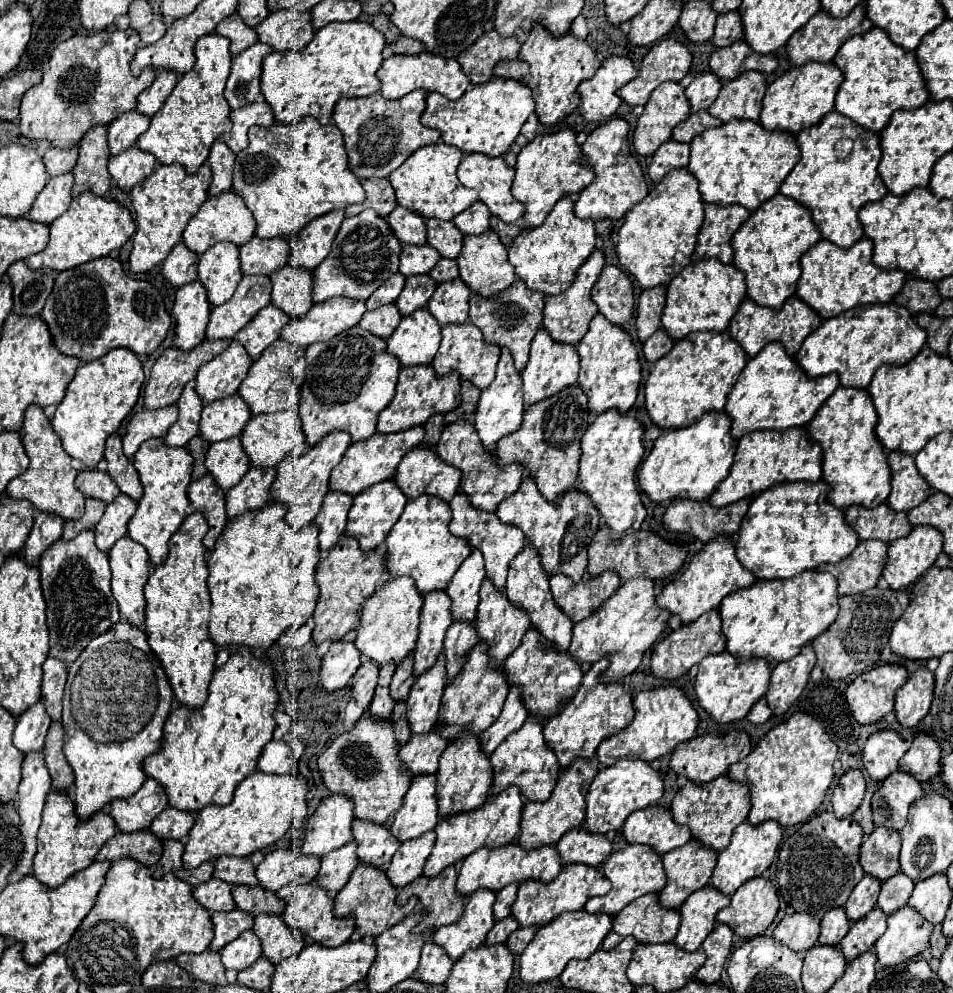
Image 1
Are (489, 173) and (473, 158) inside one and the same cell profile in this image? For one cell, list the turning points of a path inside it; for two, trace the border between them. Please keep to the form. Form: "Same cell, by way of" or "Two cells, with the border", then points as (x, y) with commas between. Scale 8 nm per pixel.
Same cell, by way of (485, 168)

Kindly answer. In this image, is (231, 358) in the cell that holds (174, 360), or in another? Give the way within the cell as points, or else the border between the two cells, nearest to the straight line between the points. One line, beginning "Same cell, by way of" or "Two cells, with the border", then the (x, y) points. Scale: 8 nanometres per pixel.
Two cells, with the border (195, 380), (200, 367), (221, 355), (230, 346), (231, 340)

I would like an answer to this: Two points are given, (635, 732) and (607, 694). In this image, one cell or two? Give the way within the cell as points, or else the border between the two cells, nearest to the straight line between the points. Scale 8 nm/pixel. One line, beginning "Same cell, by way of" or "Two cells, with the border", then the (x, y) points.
Two cells, with the border (595, 758), (596, 751), (604, 739), (609, 739), (612, 735), (623, 731), (623, 728), (628, 727), (632, 722), (635, 715), (632, 703), (633, 696)

